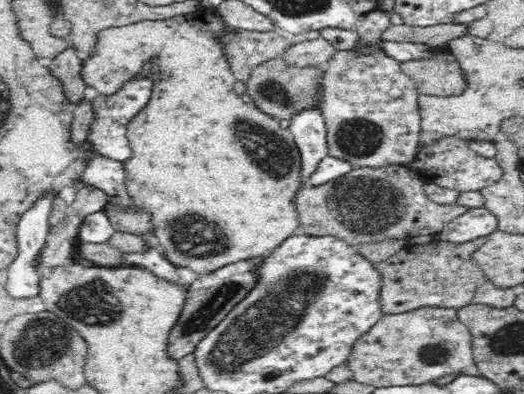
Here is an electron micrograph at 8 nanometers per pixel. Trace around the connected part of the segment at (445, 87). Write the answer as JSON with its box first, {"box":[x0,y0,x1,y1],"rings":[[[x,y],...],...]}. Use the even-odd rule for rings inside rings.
{"box":[401,45,466,97],"rings":[[[447,45],[437,47],[435,57],[429,61],[401,62],[401,70],[411,77],[420,95],[450,97],[460,95],[466,89],[463,71],[457,59],[449,52]]]}

